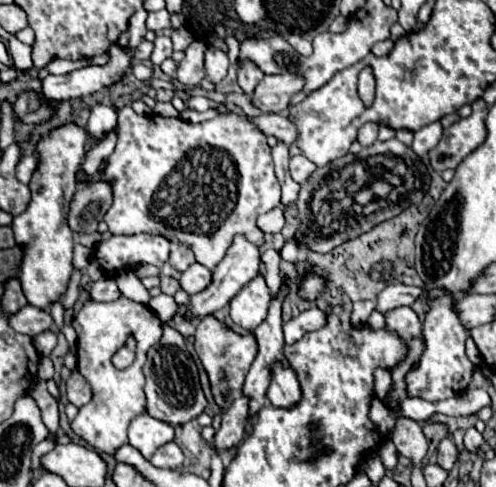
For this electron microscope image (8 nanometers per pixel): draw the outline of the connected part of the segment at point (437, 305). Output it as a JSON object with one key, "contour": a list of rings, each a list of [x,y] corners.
{"contour":[[[451,297],[435,299],[427,313],[427,319],[423,323],[423,337],[425,337],[427,349],[423,351],[417,369],[413,369],[407,375],[409,397],[421,397],[425,401],[449,399],[449,397],[465,391],[467,383],[471,381],[471,373],[473,373],[475,365],[465,355],[467,331],[463,329],[459,317],[453,313],[451,303],[453,303]]]}

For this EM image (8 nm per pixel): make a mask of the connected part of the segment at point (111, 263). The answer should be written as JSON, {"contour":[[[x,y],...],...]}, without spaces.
{"contour":[[[111,235],[95,247],[95,259],[105,273],[115,275],[117,271],[135,269],[143,263],[161,267],[169,259],[169,247],[171,243],[159,235]]]}

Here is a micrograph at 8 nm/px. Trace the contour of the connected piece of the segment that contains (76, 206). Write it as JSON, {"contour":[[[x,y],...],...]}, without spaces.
{"contour":[[[111,181],[81,187],[75,193],[69,211],[69,227],[73,229],[73,233],[97,231],[97,225],[103,221],[107,209],[111,207],[111,201],[113,201]]]}

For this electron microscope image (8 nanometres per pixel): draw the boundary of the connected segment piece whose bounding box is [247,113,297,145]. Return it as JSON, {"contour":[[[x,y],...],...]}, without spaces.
{"contour":[[[269,113],[269,115],[259,115],[259,117],[247,117],[247,121],[251,121],[263,135],[273,135],[277,137],[279,141],[291,145],[297,137],[297,131],[295,131],[295,125],[283,117],[281,113]]]}

